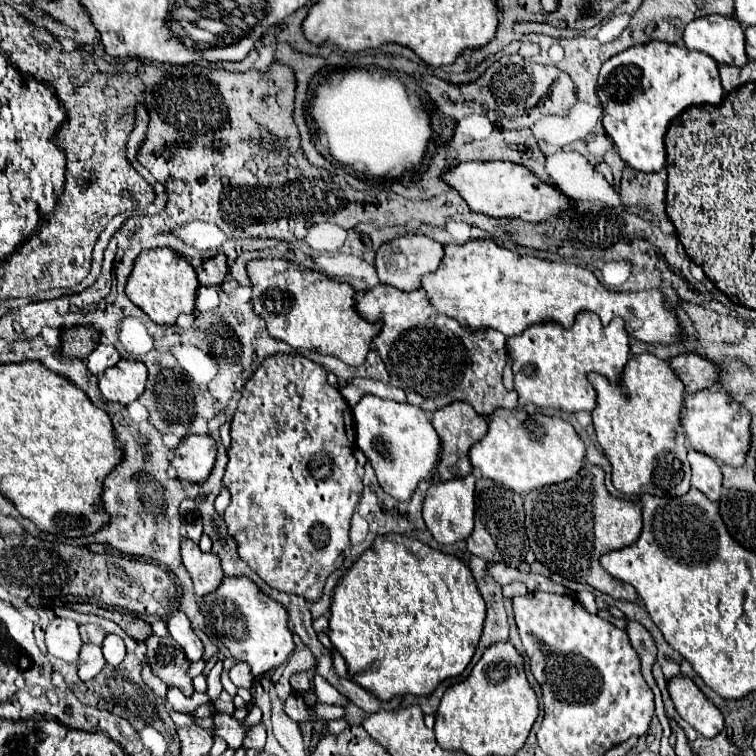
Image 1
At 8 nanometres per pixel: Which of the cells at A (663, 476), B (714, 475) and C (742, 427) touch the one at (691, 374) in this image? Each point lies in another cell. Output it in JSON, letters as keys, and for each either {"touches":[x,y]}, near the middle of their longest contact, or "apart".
{"A":{"touches":[677,375]},"B":"apart","C":{"touches":[702,389]}}

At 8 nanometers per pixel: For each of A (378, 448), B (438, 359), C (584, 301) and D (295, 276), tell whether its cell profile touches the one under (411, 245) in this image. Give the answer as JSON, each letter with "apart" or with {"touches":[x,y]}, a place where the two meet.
{"A":"apart","B":{"touches":[399,288]},"C":{"touches":[435,269]},"D":"apart"}

